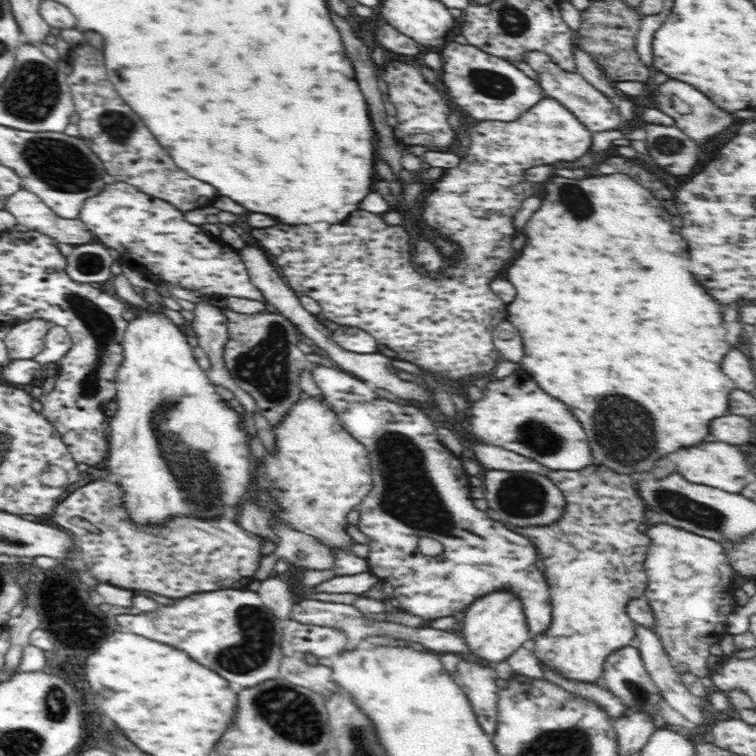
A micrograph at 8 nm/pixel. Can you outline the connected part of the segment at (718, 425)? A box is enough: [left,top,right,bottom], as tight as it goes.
[708,414,752,446]

